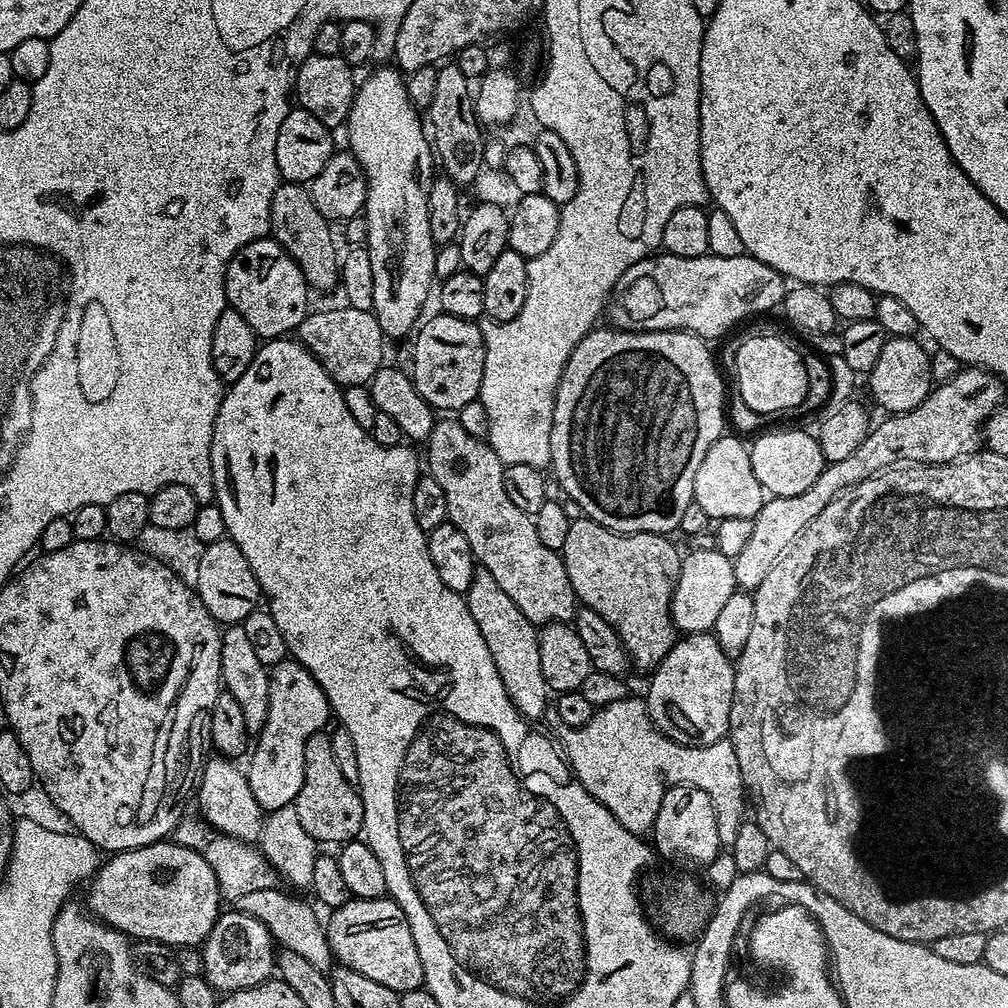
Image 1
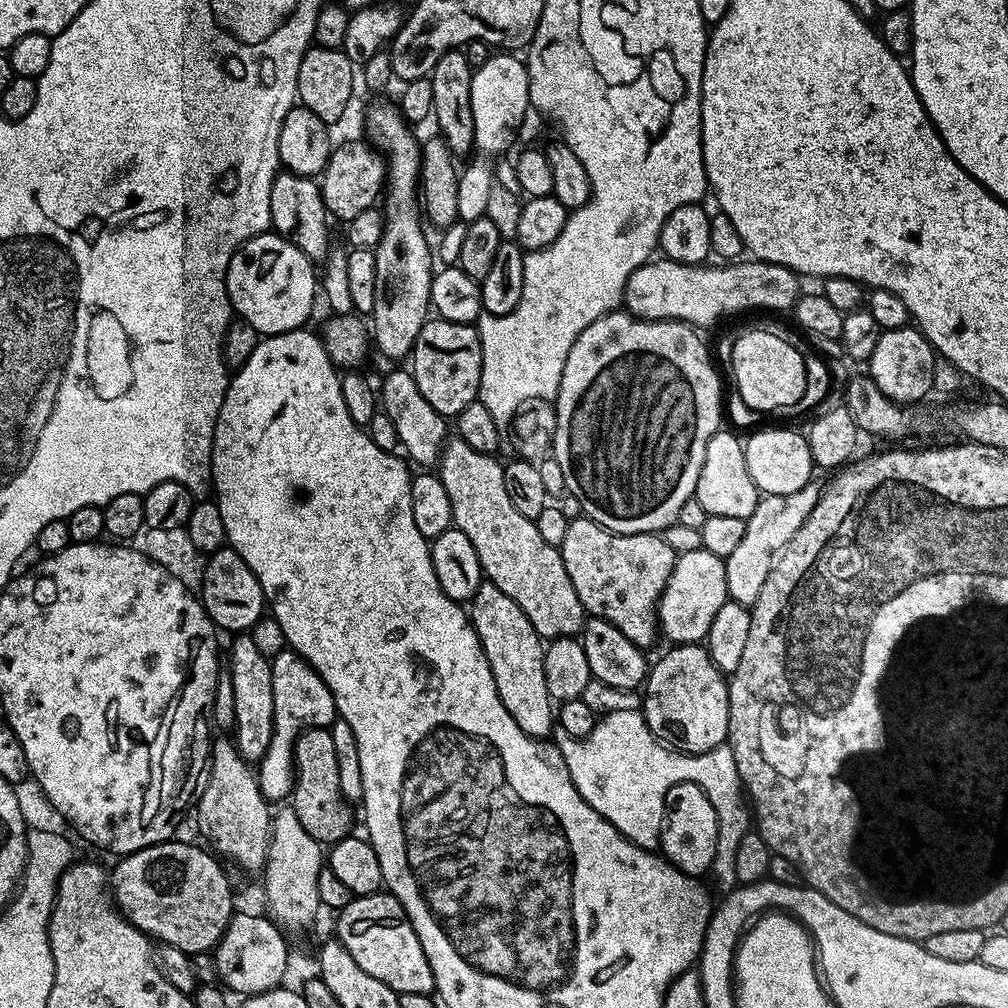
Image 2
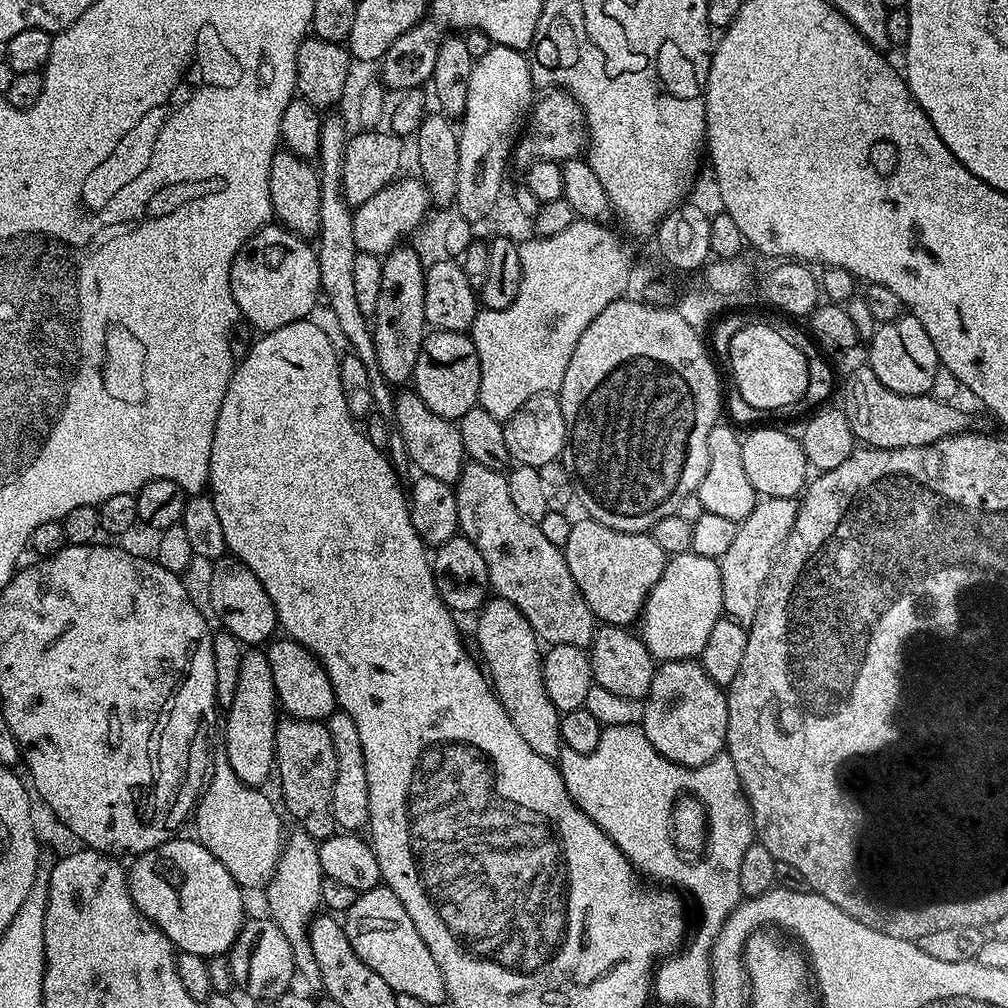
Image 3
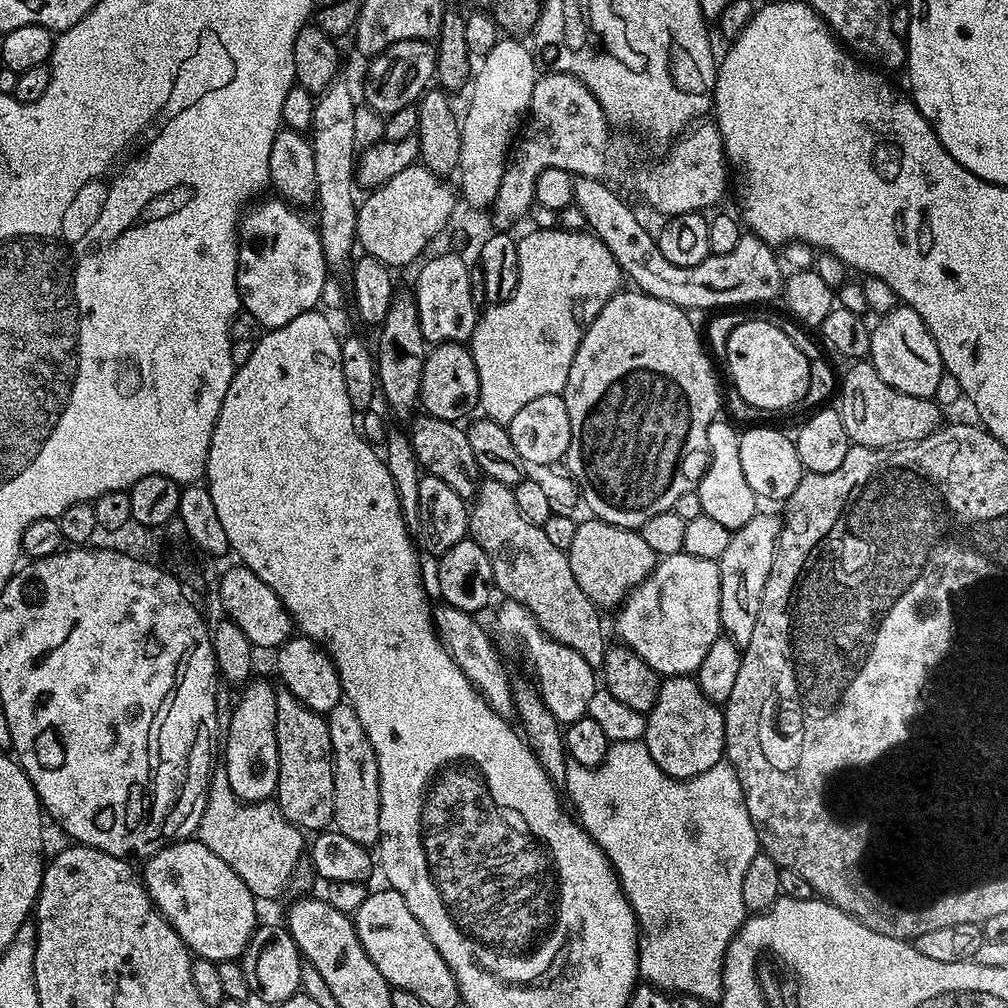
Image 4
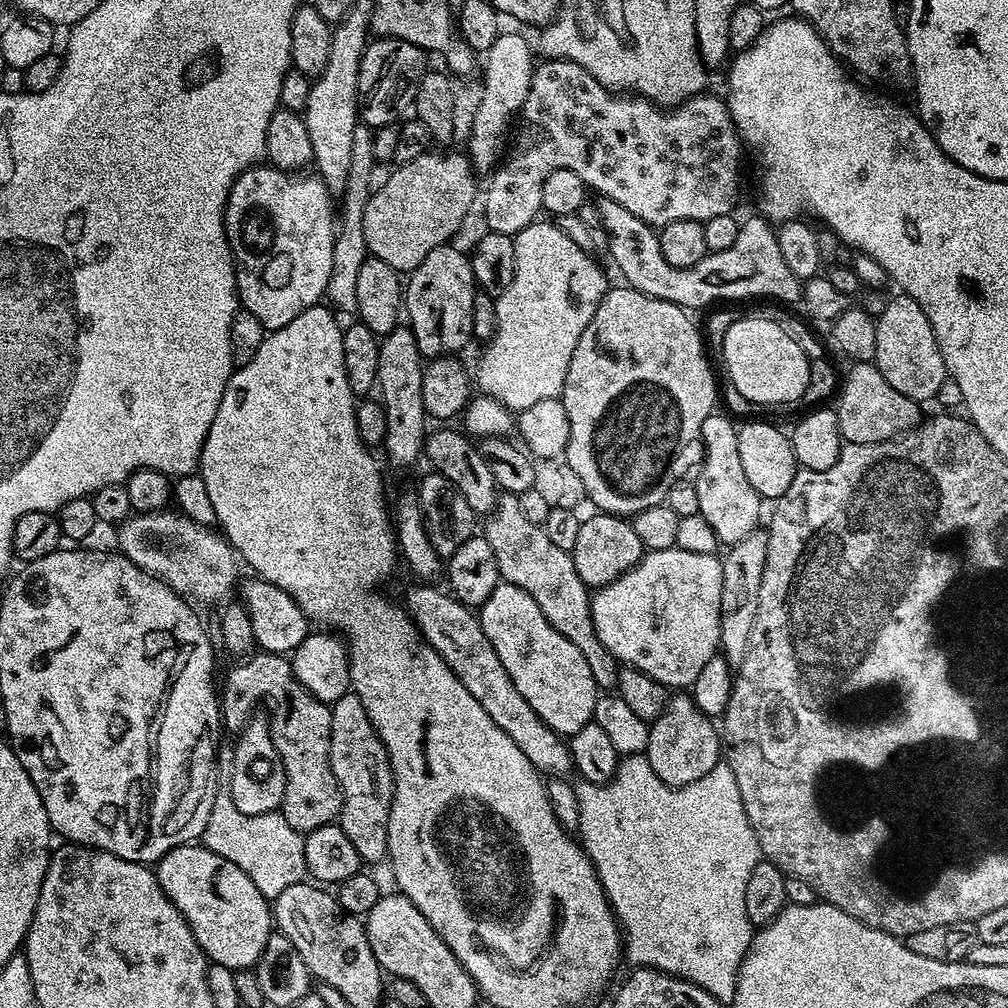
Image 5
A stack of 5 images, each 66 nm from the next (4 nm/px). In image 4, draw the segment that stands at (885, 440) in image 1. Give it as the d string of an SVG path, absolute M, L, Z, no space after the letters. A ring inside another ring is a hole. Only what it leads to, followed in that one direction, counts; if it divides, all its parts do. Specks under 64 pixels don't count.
M757 511L746 526L735 529L726 546L720 566L720 626L723 635L729 636L743 650L754 634L754 622L758 622L758 610L762 610L762 590L766 590L766 578L770 578L770 566L774 562L776 543L780 537L782 520L772 512Z

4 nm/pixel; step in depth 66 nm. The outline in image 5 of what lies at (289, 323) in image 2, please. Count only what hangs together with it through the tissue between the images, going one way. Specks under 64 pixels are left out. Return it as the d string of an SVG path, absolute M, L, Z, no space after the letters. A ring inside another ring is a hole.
M271 166L247 168L234 182L224 208L224 232L236 265L236 290L239 303L264 327L275 330L294 322L302 310L313 308L325 299L327 283L331 280L332 255L338 231L333 214L333 193L319 175L293 174Z

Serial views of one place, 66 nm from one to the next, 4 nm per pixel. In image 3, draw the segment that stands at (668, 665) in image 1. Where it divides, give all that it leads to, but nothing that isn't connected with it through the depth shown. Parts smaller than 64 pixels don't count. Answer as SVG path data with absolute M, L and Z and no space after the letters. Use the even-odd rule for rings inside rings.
M666 660L657 667L644 703L642 727L650 746L671 764L697 768L725 751L728 698L696 660Z

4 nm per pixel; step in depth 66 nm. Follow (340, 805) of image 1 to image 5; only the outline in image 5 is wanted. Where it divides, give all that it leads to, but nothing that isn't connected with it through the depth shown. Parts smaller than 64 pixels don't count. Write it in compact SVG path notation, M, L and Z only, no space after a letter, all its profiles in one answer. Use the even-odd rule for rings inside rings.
M257 651L255 654L241 659L228 672L222 684L222 724L232 734L239 733L248 723L248 696L268 696L267 715L270 717L274 746L282 758L282 766L286 774L286 794L282 805L282 813L294 830L307 834L322 826L333 823L340 814L340 787L334 778L334 770L330 766L330 714L331 707L314 698L298 678L294 678L291 659L278 652Z

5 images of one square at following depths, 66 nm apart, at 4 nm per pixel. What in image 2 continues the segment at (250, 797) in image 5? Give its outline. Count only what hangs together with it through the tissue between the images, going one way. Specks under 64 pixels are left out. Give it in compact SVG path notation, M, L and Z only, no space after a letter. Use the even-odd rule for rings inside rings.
M251 635L235 637L232 649L228 652L226 674L234 686L234 743L236 751L247 762L258 762L270 746L274 734L274 682L272 681L271 659L251 640Z

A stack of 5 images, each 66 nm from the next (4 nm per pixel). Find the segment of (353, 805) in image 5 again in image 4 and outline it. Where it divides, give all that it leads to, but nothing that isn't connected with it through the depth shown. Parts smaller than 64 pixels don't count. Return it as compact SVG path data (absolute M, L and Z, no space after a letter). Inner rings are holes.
M335 704L326 714L332 747L332 773L334 774L334 814L332 824L335 831L346 834L346 838L371 849L380 843L380 783L378 782L378 758L358 714L347 704Z

